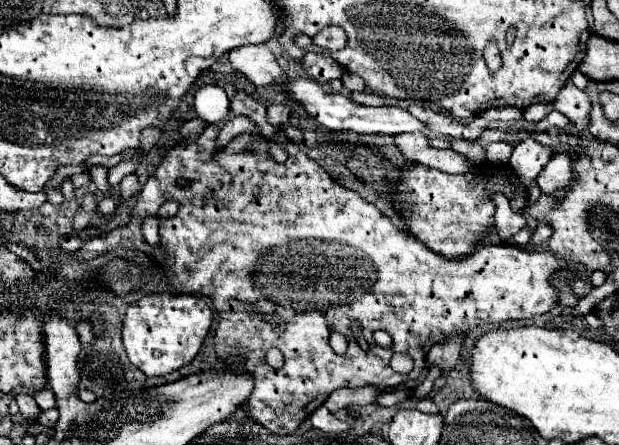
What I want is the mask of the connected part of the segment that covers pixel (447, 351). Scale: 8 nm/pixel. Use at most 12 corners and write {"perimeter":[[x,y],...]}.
{"perimeter":[[465,334],[435,344],[427,354],[427,370],[437,366],[447,376],[459,360]]}

